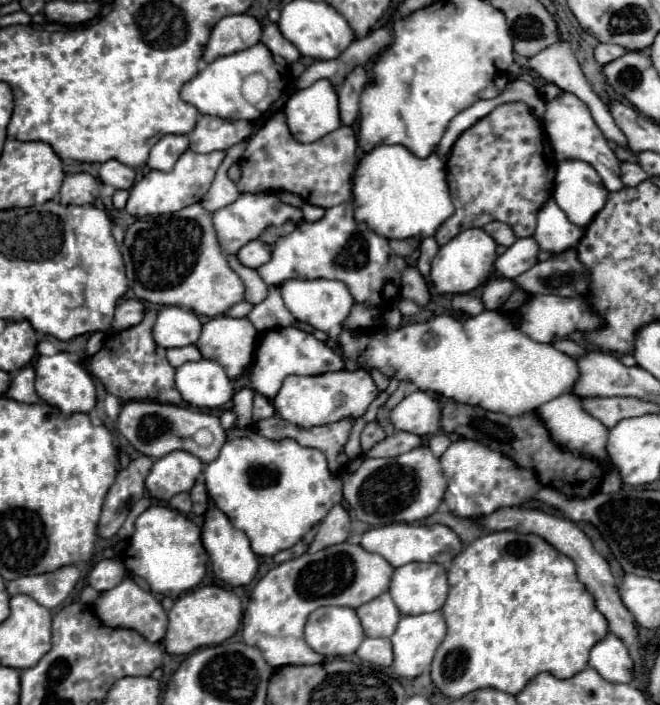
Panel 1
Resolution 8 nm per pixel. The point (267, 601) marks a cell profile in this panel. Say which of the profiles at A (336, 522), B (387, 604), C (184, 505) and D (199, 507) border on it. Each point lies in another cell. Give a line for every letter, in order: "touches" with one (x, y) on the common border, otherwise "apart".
A: touches (327, 546)
B: touches (371, 600)
C: apart
D: apart

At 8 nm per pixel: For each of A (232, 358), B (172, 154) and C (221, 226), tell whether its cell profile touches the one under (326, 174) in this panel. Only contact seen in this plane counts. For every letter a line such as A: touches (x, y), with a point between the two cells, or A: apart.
A: apart
B: apart
C: touches (257, 194)

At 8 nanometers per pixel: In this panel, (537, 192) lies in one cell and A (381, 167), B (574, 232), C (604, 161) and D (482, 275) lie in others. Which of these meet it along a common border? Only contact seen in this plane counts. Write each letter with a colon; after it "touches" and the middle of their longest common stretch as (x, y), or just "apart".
A: touches (450, 198)
B: touches (537, 212)
C: touches (549, 142)
D: touches (460, 232)

